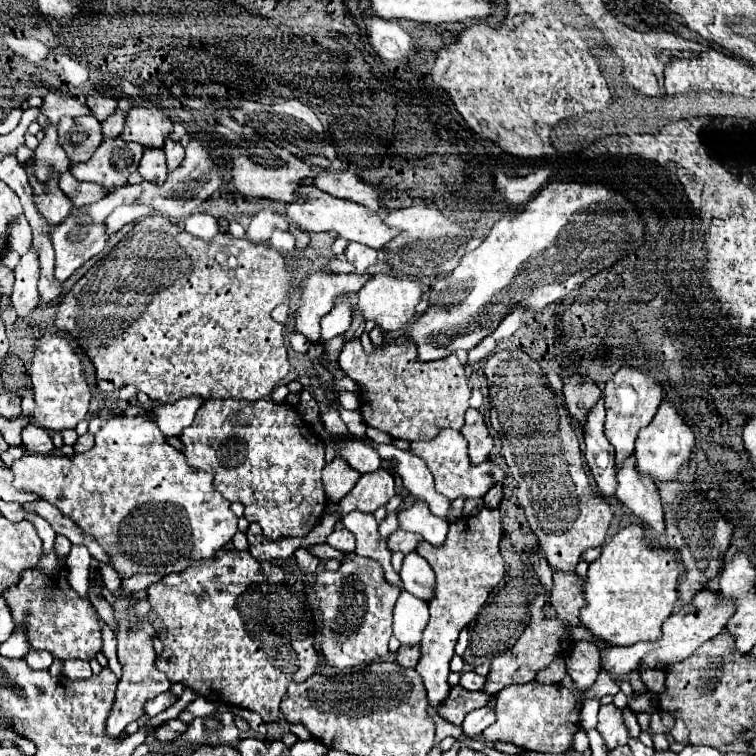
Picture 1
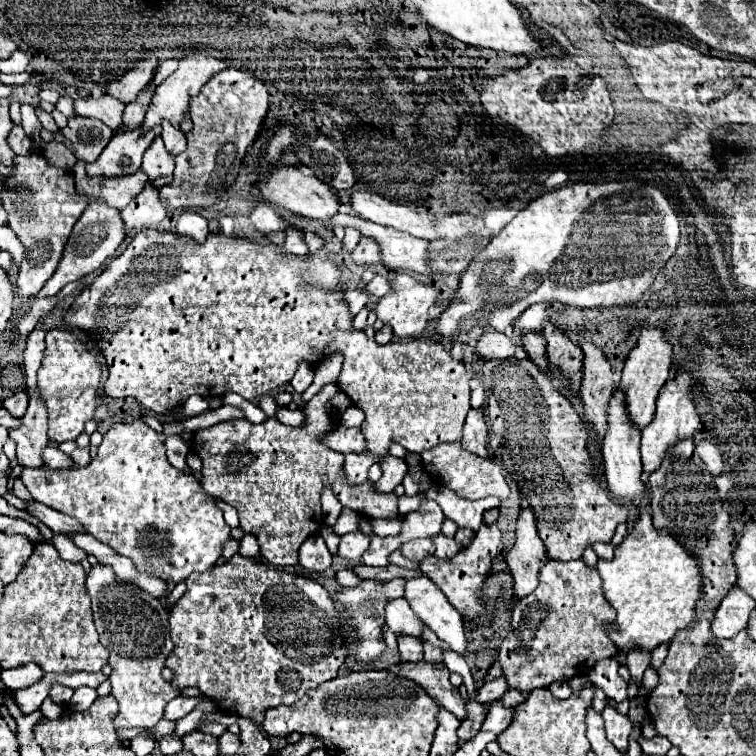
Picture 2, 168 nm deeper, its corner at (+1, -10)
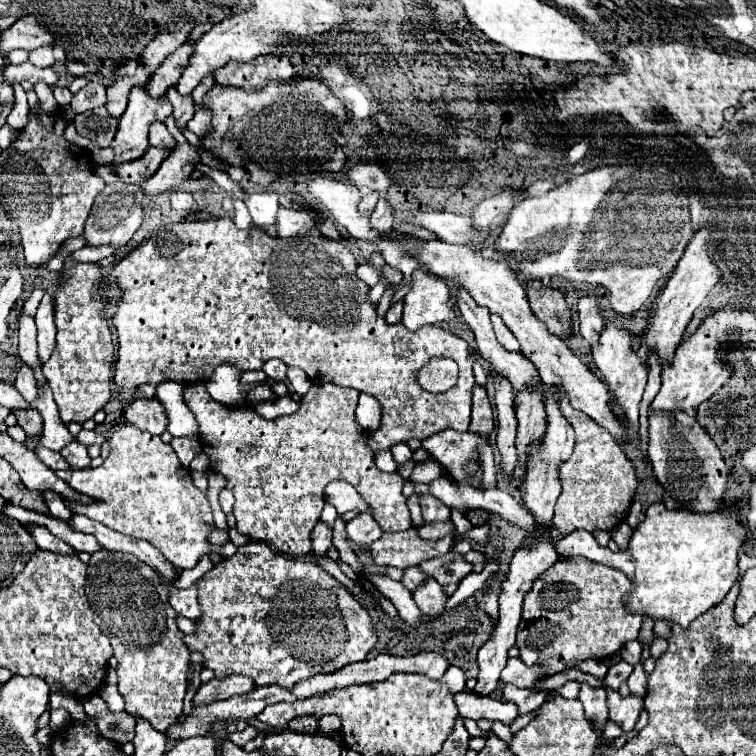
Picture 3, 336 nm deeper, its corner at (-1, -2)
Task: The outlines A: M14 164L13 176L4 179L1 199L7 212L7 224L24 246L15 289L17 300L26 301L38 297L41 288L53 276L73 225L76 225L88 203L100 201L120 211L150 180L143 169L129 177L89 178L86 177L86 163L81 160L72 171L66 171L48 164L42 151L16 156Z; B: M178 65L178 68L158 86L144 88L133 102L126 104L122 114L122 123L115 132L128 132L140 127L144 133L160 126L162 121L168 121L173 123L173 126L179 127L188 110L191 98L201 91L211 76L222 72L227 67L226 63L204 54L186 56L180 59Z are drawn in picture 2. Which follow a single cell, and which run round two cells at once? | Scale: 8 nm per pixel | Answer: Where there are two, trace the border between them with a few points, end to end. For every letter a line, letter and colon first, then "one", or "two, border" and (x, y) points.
A: two, border (72, 171), (75, 191), (83, 195), (87, 203)
B: two, border (154, 87), (147, 107), (140, 126)

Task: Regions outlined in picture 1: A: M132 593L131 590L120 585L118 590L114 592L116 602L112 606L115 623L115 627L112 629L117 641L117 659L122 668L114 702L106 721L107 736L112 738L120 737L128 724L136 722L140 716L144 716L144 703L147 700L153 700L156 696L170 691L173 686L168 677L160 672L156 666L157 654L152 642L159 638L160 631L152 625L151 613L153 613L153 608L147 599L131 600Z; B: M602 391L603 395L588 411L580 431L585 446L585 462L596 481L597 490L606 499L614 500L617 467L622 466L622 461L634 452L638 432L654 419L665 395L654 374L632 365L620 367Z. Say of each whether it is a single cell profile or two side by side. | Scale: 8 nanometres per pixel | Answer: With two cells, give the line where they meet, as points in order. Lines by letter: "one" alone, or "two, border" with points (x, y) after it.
A: one
B: two, border (602, 396), (604, 403), (603, 432), (614, 448), (614, 460), (617, 466)

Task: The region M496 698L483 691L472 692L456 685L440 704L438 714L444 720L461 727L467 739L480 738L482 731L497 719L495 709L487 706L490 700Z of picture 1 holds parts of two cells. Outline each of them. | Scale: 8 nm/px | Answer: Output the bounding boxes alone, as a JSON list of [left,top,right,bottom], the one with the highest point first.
[[439,685,496,727],[461,706,496,739]]

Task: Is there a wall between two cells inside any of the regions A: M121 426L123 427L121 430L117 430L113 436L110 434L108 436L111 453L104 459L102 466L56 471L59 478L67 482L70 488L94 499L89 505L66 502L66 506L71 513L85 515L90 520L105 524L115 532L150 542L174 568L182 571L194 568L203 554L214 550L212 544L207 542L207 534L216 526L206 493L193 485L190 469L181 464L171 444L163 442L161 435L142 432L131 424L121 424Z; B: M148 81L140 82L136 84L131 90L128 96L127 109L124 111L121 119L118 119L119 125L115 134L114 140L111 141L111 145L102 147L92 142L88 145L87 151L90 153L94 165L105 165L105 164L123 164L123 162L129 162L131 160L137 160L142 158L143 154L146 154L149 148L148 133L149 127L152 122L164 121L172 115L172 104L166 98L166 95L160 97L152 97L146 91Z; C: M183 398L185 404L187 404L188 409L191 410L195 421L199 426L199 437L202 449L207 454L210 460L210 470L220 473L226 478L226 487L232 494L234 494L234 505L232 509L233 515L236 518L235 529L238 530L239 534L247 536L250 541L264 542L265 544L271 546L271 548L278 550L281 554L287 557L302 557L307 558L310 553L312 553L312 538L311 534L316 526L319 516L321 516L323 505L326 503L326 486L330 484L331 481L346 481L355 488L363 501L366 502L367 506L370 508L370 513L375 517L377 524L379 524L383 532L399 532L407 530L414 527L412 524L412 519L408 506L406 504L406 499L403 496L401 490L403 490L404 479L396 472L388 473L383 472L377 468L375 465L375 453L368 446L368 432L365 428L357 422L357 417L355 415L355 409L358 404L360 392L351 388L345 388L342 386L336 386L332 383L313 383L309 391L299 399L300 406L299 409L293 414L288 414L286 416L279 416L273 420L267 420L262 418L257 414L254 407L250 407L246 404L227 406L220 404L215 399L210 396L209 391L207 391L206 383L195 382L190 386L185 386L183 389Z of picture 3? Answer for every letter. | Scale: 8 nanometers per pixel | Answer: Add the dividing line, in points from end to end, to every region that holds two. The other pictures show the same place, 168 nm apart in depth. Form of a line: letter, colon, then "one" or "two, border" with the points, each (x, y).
A: one
B: one
C: one

